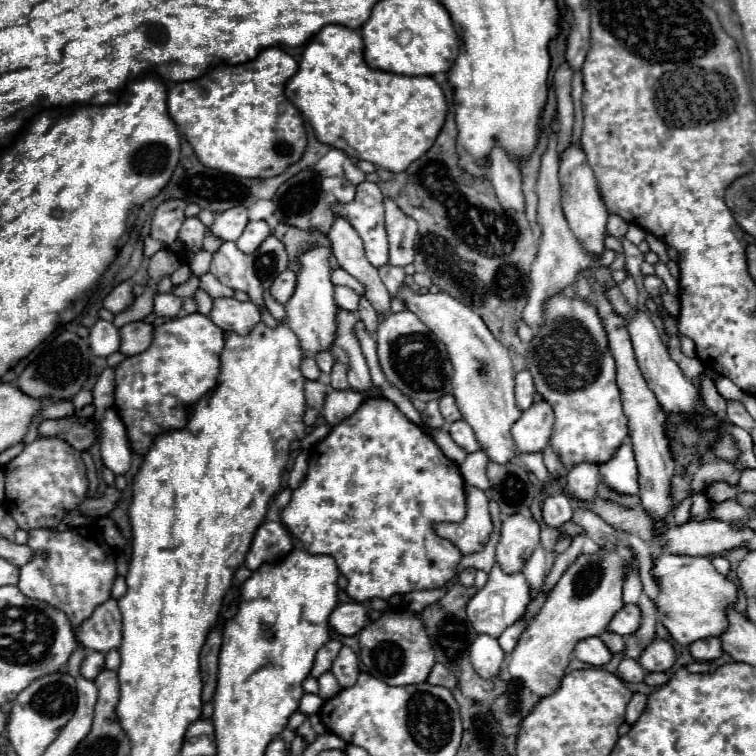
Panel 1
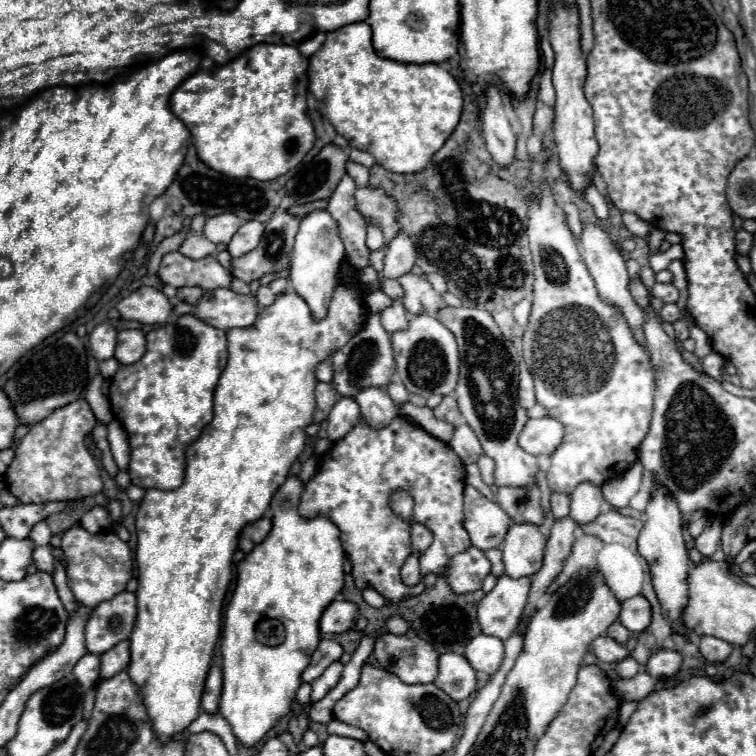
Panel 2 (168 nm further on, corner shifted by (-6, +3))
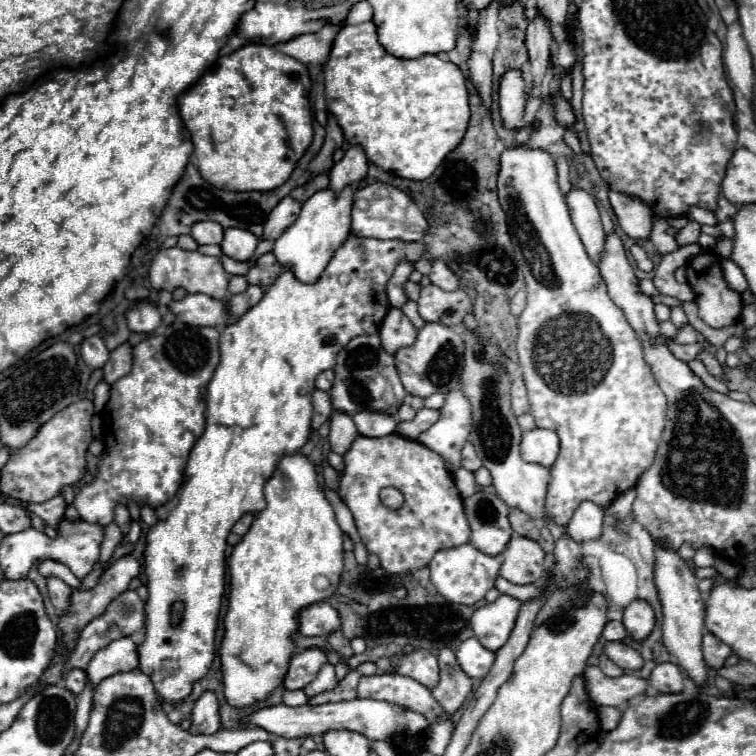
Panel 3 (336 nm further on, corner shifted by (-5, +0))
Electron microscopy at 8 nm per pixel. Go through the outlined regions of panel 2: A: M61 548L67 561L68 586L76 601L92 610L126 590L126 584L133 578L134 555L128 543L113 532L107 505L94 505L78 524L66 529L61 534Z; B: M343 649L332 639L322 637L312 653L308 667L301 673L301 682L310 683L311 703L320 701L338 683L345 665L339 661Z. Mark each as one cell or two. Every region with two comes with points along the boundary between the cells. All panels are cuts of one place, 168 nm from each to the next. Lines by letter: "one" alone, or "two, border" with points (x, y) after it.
A: two, border (78, 524), (93, 533), (111, 529)
B: two, border (338, 660), (332, 662), (310, 683)

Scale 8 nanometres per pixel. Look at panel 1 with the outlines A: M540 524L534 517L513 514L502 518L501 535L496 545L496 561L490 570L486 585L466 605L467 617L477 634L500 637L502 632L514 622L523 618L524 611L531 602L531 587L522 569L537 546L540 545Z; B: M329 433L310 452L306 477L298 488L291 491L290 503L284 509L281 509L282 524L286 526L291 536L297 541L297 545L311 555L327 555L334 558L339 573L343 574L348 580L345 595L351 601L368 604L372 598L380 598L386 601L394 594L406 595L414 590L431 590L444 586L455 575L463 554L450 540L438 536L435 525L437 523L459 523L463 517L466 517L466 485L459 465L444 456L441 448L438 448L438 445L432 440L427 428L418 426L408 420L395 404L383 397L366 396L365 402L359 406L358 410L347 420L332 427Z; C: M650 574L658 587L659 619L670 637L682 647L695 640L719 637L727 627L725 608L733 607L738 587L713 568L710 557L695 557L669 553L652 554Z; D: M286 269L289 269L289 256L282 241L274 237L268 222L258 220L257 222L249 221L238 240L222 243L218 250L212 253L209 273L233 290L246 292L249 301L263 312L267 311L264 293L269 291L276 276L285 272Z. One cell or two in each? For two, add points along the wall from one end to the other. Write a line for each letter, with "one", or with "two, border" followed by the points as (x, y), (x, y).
A: two, border (497, 562), (501, 569), (508, 573), (520, 571)
B: one
C: one
D: two, border (272, 233), (253, 252), (249, 253), (239, 249), (235, 242)

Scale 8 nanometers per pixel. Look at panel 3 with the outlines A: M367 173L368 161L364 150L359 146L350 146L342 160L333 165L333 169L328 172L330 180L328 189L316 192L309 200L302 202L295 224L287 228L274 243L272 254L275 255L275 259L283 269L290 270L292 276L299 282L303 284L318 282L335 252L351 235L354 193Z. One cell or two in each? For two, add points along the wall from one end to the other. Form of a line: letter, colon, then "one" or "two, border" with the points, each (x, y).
A: two, border (356, 187), (347, 185), (337, 194), (328, 189)

